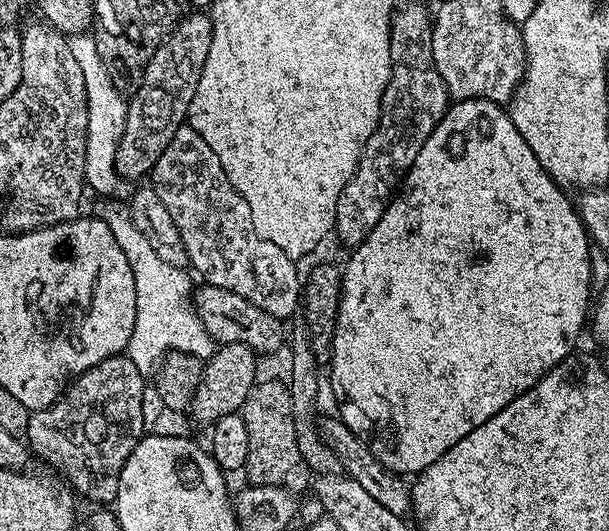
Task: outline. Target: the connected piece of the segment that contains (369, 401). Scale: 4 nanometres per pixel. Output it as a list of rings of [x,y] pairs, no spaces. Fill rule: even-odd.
[[[458,100],[450,103],[445,110],[445,118],[433,127],[432,134],[427,142],[423,142],[415,162],[409,167],[403,188],[406,192],[402,191],[390,203],[375,230],[371,230],[364,242],[352,249],[353,257],[349,265],[344,265],[331,337],[333,365],[329,368],[329,380],[334,390],[345,399],[339,418],[360,440],[365,441],[371,454],[375,454],[387,470],[398,474],[419,474],[443,458],[455,442],[467,438],[471,430],[483,426],[515,398],[537,387],[545,373],[572,353],[569,351],[576,346],[581,327],[586,327],[587,313],[591,308],[591,240],[574,201],[569,201],[561,193],[564,192],[562,185],[545,173],[544,166],[535,158],[531,146],[527,146],[523,134],[519,134],[508,111],[493,100]]]

